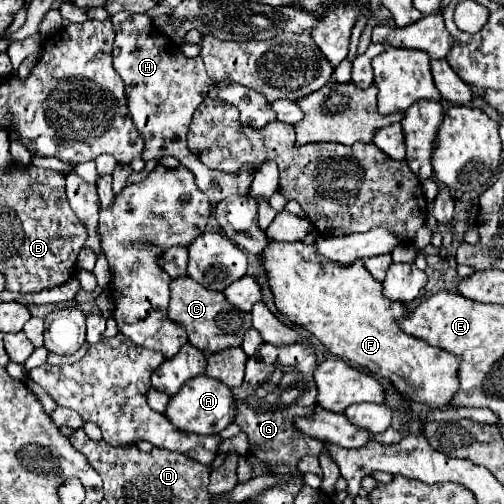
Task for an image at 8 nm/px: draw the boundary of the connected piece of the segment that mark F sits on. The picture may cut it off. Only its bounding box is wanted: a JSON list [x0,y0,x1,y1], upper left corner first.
[261,240,459,408]

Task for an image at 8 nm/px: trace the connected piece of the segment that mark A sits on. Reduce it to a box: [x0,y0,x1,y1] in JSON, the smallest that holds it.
[165,374,235,436]

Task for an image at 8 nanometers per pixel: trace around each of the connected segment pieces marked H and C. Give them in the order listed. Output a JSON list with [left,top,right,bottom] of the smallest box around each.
[[111,12,275,204],[169,276,245,354]]

